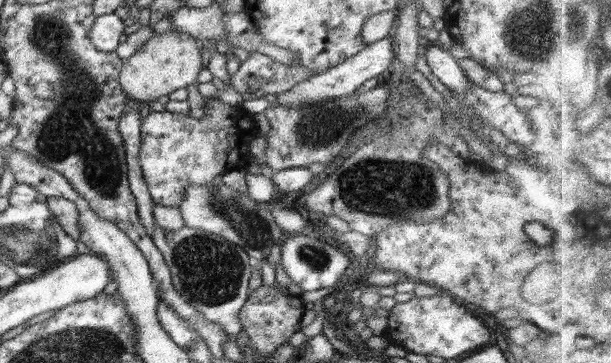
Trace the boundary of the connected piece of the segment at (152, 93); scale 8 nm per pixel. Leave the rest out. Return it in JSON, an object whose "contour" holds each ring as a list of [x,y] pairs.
{"contour":[[[179,31],[155,34],[137,54],[123,62],[119,75],[120,87],[128,98],[139,102],[155,101],[180,88],[187,88],[197,82],[200,71],[204,69],[202,49],[201,41],[190,34]]]}

